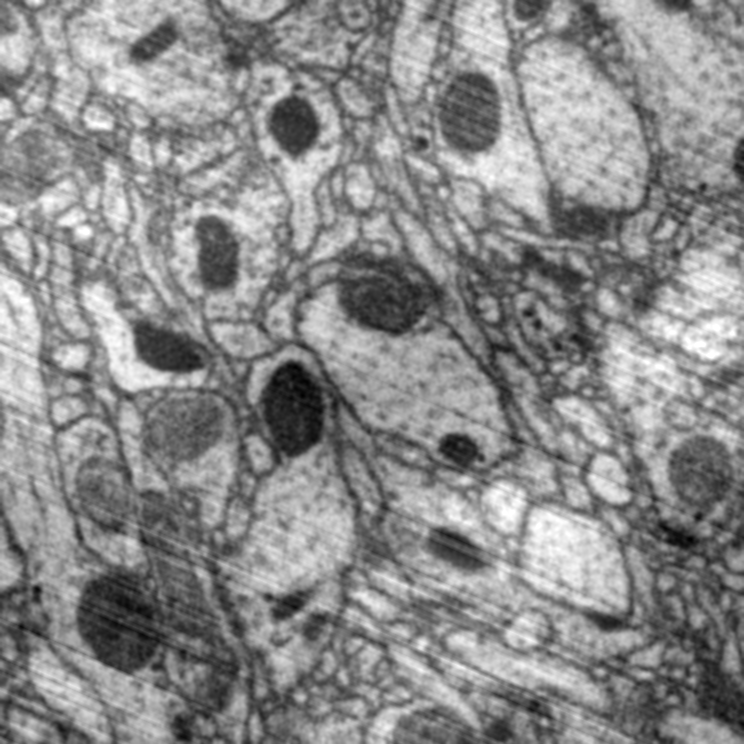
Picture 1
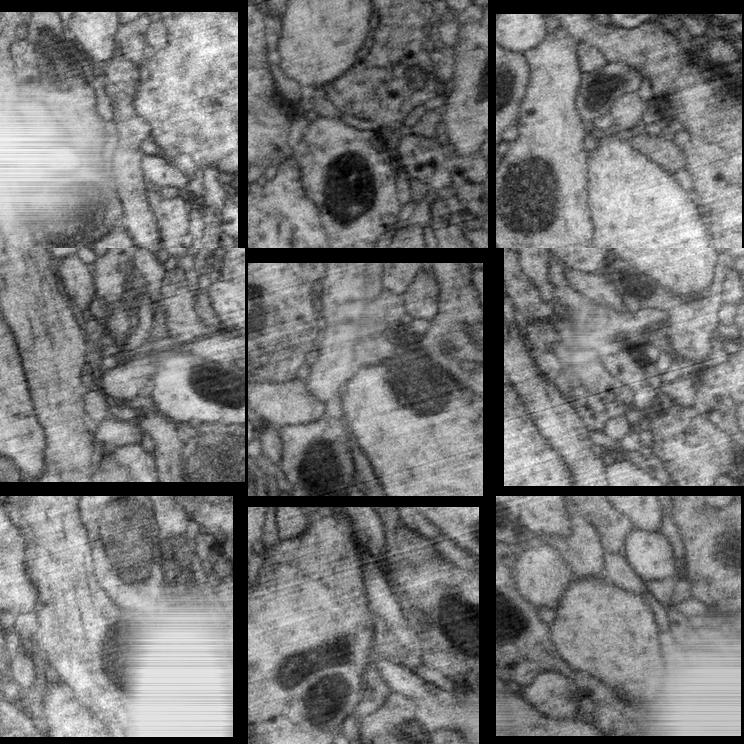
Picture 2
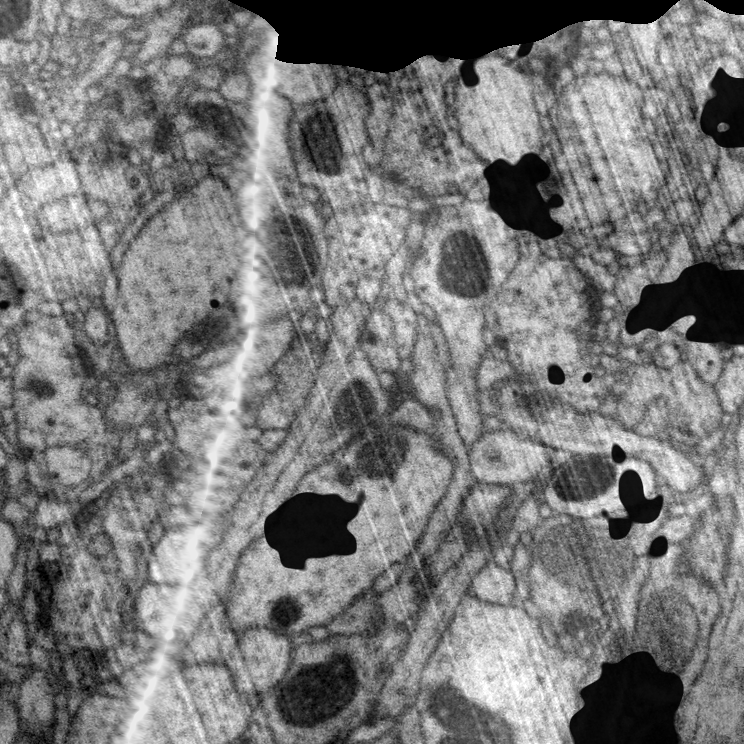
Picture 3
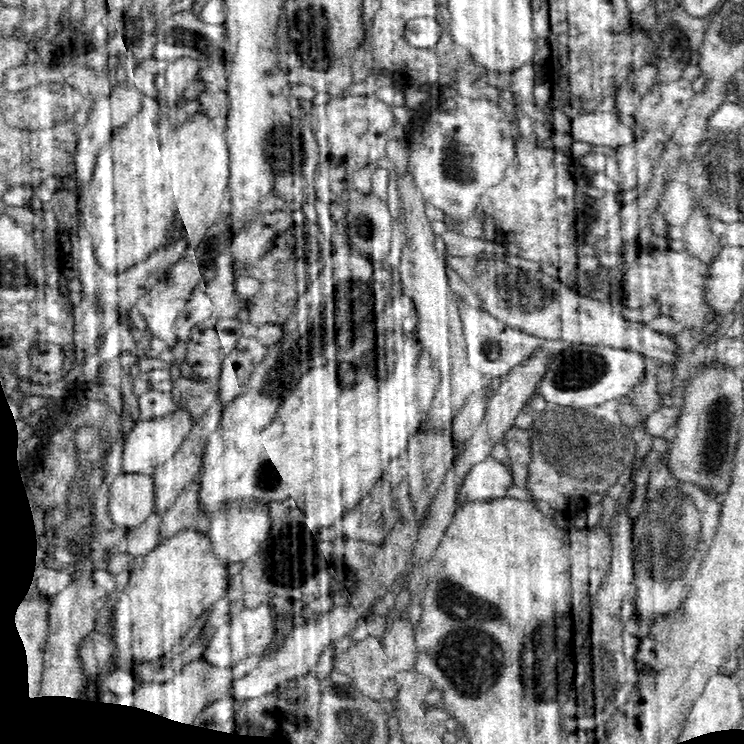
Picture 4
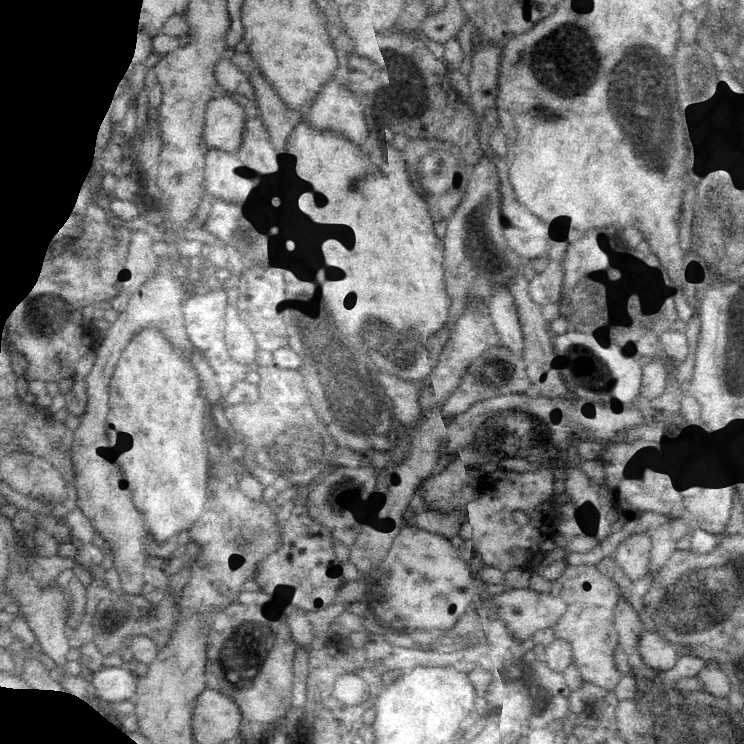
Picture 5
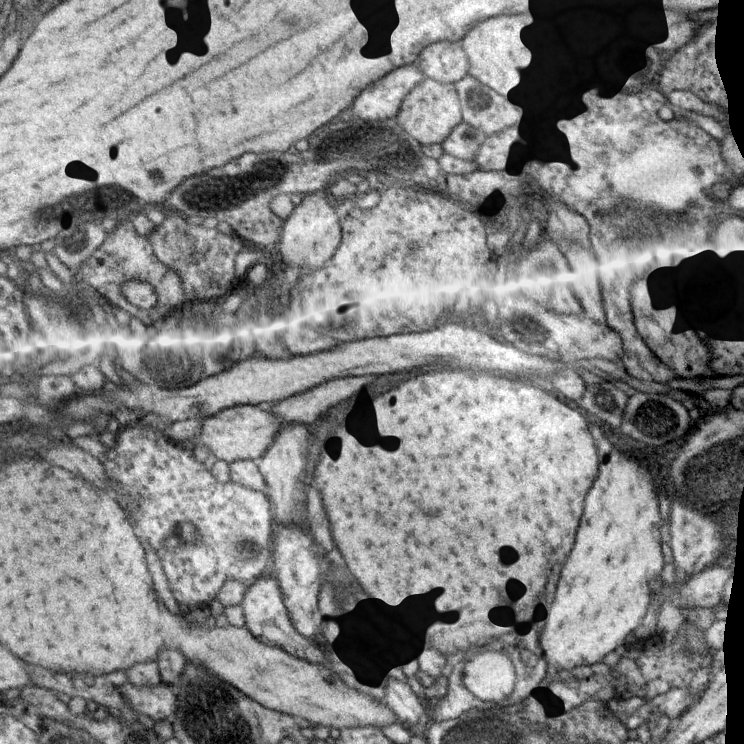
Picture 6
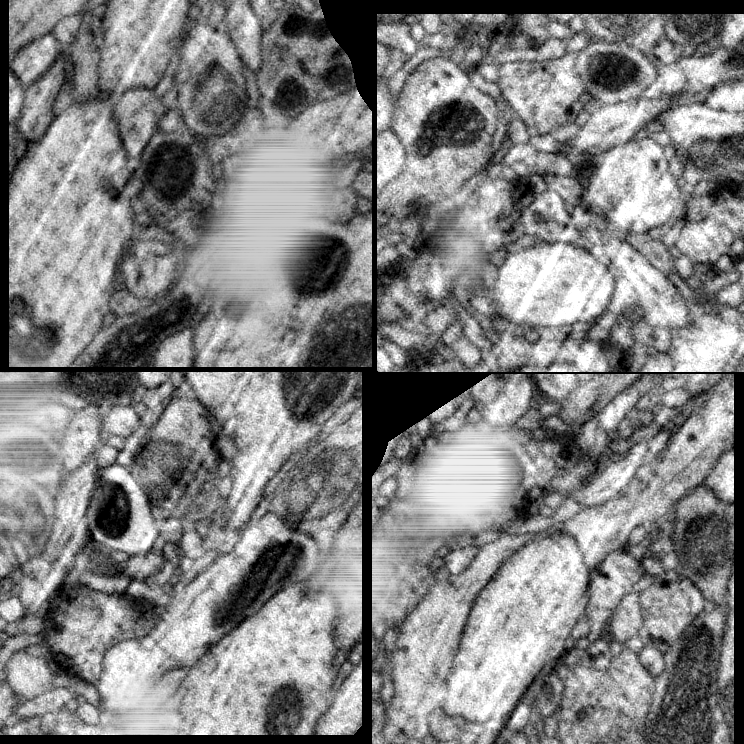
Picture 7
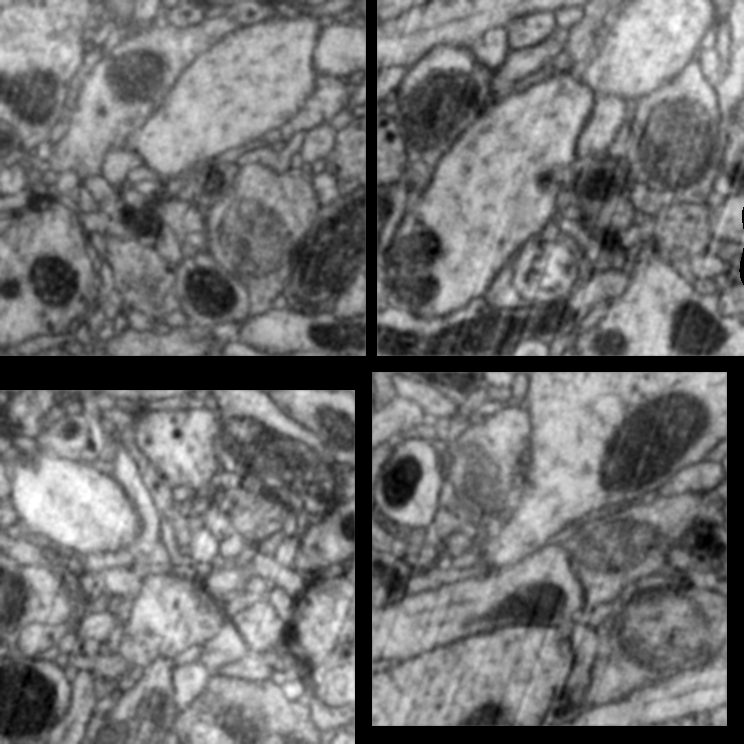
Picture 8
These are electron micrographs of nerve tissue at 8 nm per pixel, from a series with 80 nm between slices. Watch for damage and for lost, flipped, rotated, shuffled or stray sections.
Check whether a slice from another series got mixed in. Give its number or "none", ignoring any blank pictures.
6

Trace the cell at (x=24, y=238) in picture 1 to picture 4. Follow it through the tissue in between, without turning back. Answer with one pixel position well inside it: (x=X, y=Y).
(x=727, y=277)

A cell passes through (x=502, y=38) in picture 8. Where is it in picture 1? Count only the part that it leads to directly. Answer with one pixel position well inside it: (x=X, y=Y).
(x=577, y=410)

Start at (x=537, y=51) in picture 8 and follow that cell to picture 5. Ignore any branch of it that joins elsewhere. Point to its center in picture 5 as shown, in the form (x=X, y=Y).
(x=255, y=151)

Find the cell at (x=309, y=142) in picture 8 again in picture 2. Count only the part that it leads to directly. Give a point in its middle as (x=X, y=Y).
(x=618, y=399)

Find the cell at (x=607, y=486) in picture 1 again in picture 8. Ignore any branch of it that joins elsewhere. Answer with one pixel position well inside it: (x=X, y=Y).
(x=523, y=31)

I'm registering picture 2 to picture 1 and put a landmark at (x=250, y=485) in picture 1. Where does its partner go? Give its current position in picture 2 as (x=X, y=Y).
(x=270, y=548)

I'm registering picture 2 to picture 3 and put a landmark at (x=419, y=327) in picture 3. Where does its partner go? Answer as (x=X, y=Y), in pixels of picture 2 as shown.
(x=386, y=269)

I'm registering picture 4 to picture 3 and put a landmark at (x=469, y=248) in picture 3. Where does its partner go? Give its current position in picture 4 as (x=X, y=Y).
(x=461, y=141)

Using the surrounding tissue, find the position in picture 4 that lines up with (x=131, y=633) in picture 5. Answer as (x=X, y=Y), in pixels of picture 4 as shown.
(x=196, y=24)

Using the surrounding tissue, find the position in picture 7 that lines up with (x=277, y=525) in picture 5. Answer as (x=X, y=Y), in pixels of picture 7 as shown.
(x=555, y=50)

